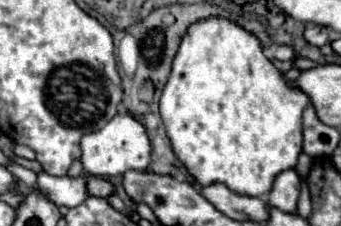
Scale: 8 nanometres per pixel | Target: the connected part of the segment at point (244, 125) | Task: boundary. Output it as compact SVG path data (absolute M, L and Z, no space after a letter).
M210 17L206 21L194 23L188 29L188 35L182 39L180 49L174 57L172 63L172 73L168 77L168 83L164 87L164 93L160 97L160 115L166 127L166 135L170 135L170 143L174 147L174 155L178 155L178 159L182 159L182 163L186 163L186 169L190 171L190 175L204 187L210 183L224 183L230 191L238 193L238 195L248 195L248 197L262 197L272 189L274 177L286 169L294 169L298 163L298 155L302 153L302 111L304 107L310 103L310 99L298 91L292 89L290 83L284 79L284 75L264 57L260 41L244 31L242 27L238 27L236 23L232 23L230 19L220 19L220 17Z

